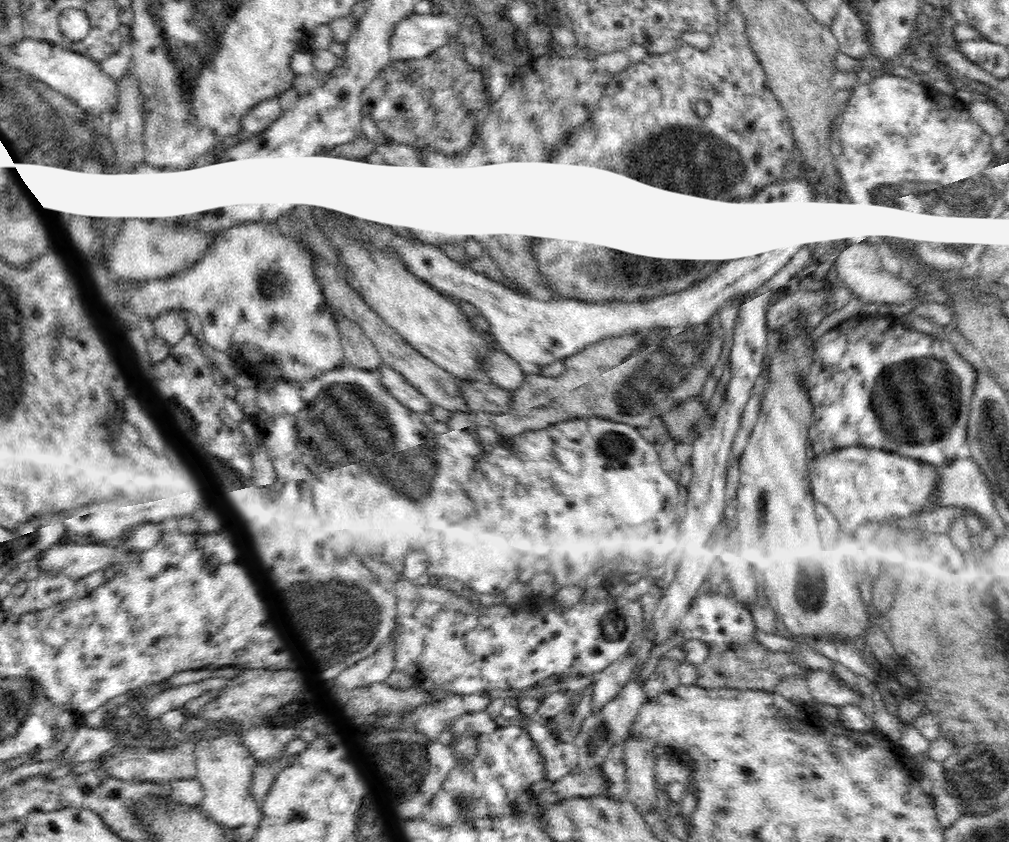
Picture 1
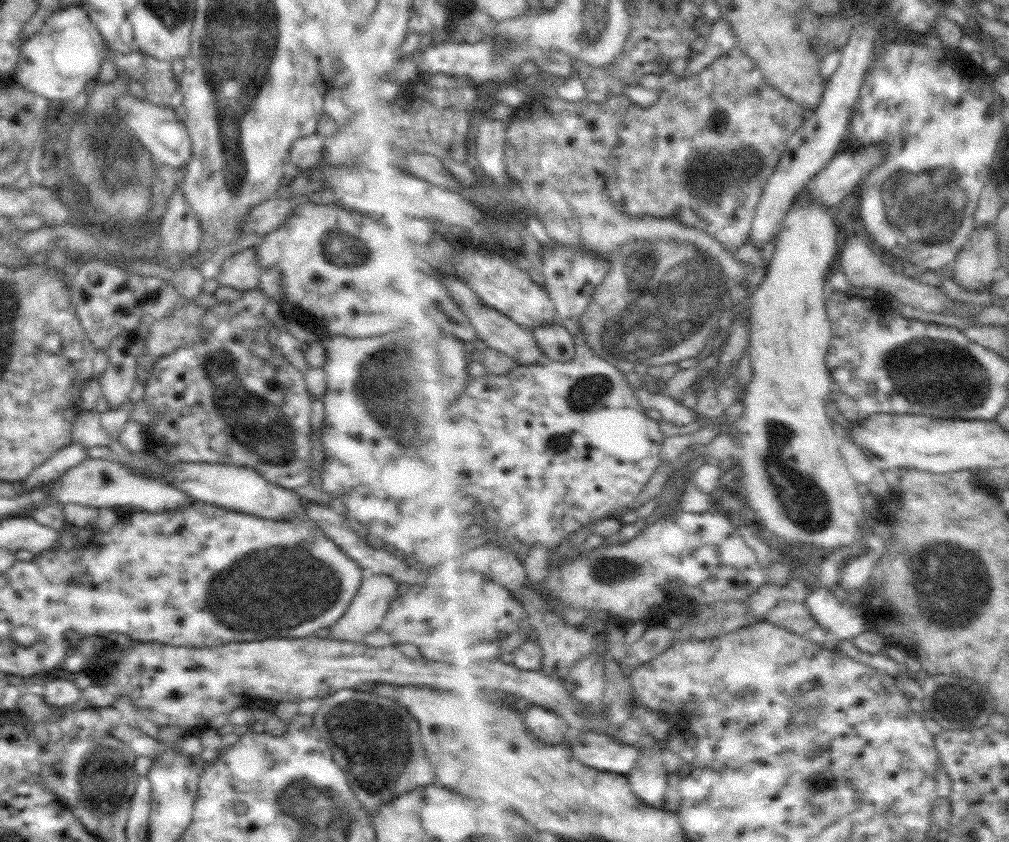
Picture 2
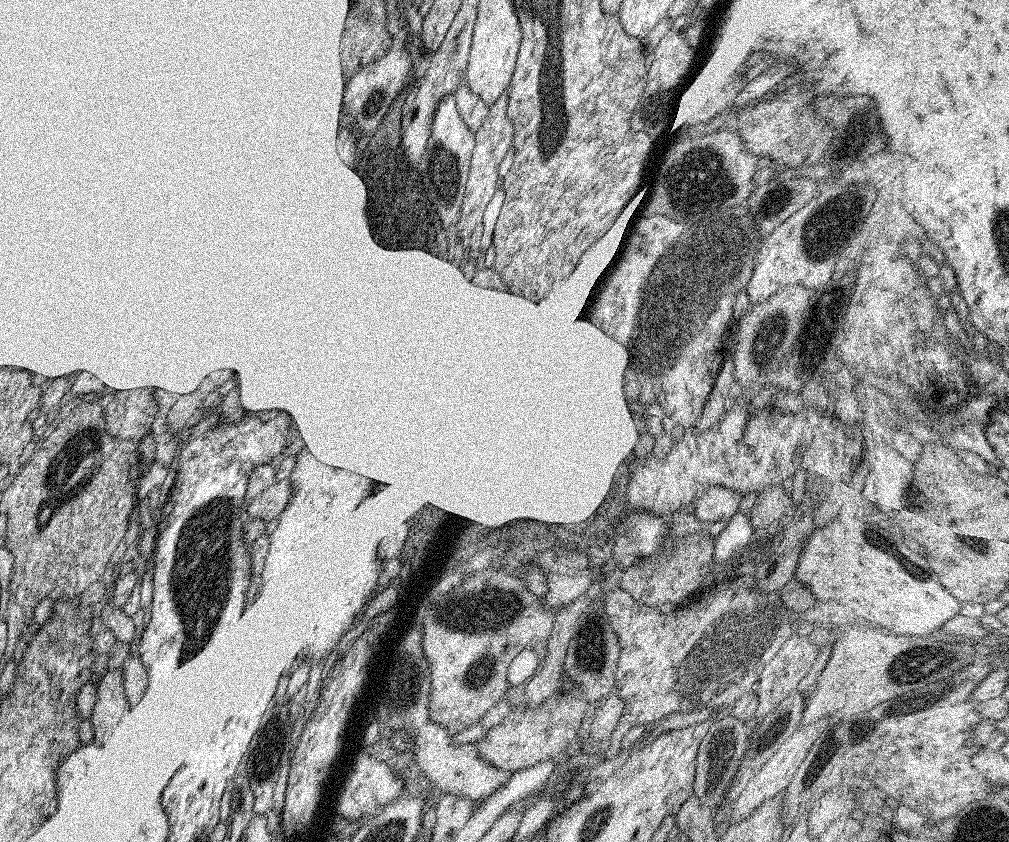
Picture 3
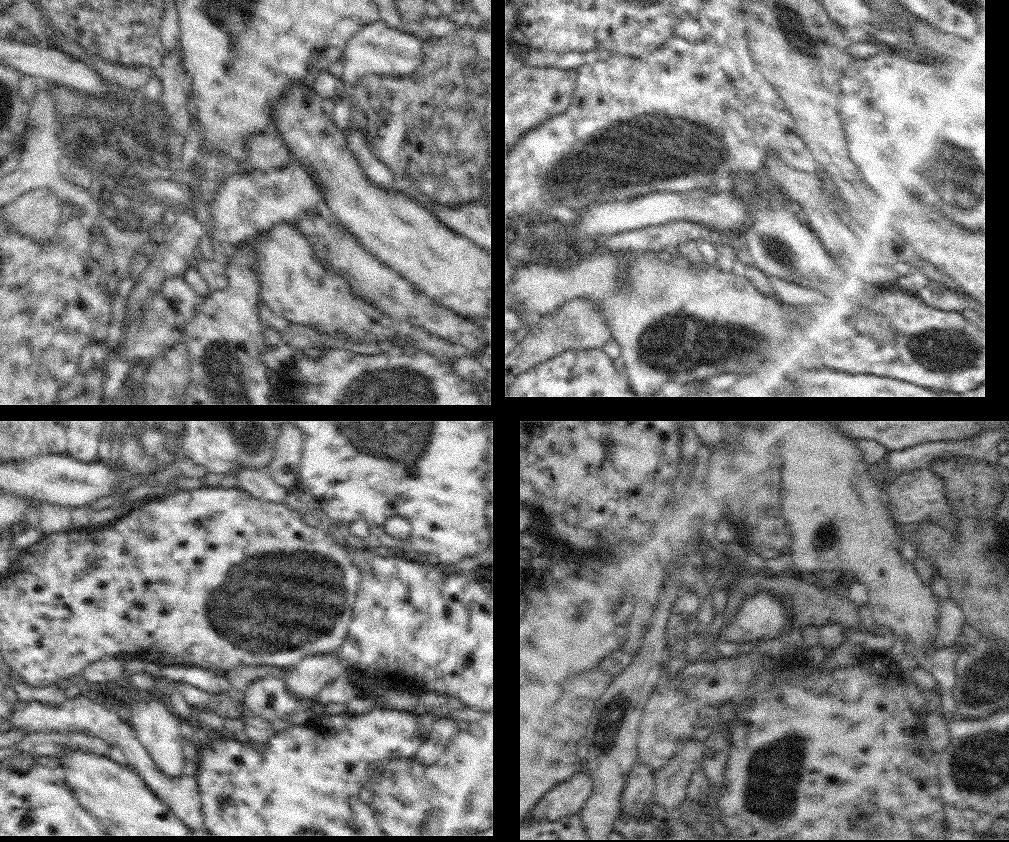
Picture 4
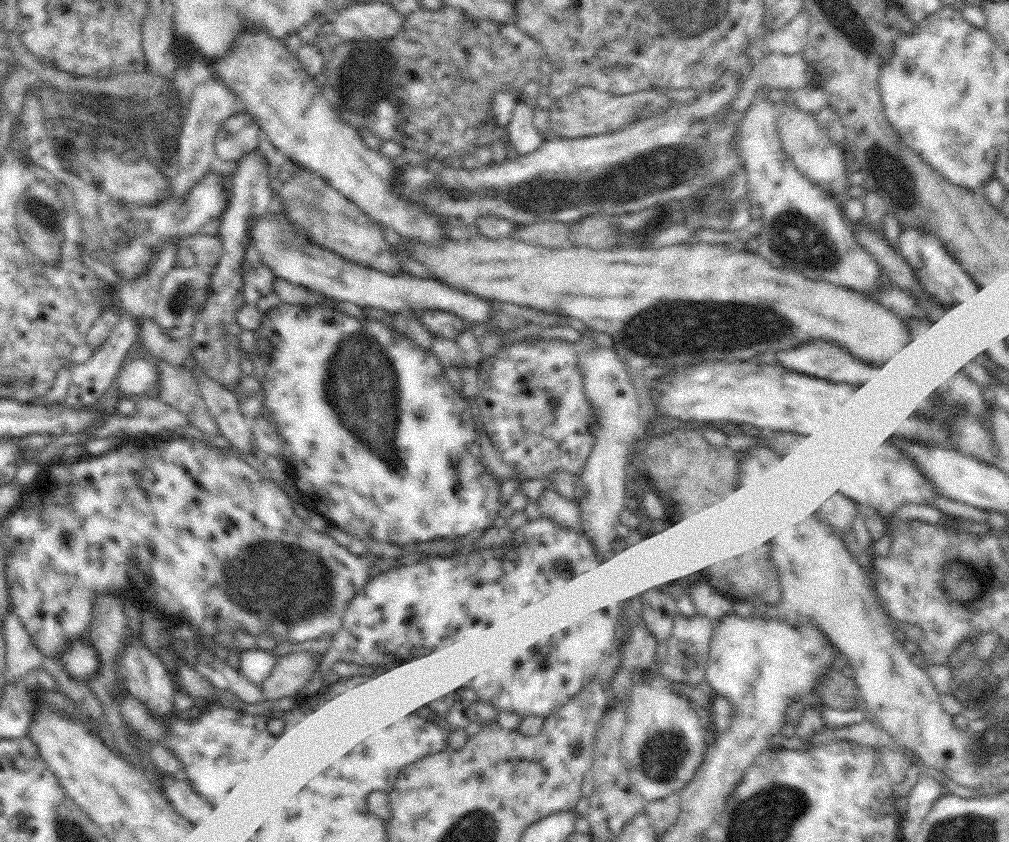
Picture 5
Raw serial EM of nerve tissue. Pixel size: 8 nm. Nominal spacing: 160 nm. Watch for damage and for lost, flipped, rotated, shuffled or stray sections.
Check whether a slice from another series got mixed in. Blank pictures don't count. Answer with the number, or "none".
3

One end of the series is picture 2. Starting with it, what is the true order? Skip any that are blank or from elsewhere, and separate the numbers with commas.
2, 1, 4, 5

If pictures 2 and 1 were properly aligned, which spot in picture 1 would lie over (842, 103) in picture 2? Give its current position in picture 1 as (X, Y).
(829, 126)

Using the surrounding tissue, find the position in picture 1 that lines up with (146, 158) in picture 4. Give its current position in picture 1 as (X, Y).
(104, 141)

